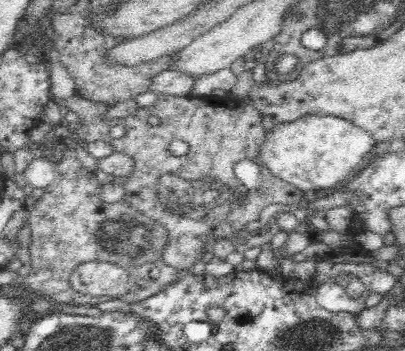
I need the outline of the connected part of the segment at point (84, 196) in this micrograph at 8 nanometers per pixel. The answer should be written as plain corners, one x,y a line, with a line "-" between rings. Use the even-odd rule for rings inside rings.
74,148
61,152
56,170
56,178
43,188
43,196
30,206
30,215
25,220
31,231
28,250
32,269
28,279
16,282
22,291
43,296
54,305
91,305
113,300
110,296
92,299
78,294
71,286
72,272
80,264
93,261
116,264
132,276
132,290
118,298
130,304
151,298
176,282
181,270
163,260
168,244
168,229
164,225
138,211
124,198
110,204
104,202
100,197
100,181
82,165

